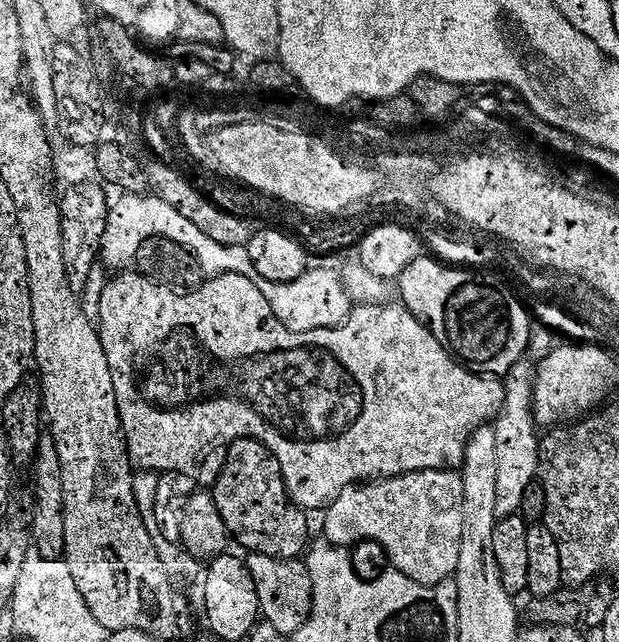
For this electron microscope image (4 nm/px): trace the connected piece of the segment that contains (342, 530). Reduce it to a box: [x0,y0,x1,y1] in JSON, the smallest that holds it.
[324,470,463,586]

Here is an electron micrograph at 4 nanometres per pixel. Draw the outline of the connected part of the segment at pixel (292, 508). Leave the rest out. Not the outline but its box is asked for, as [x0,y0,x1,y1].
[210,439,309,560]

